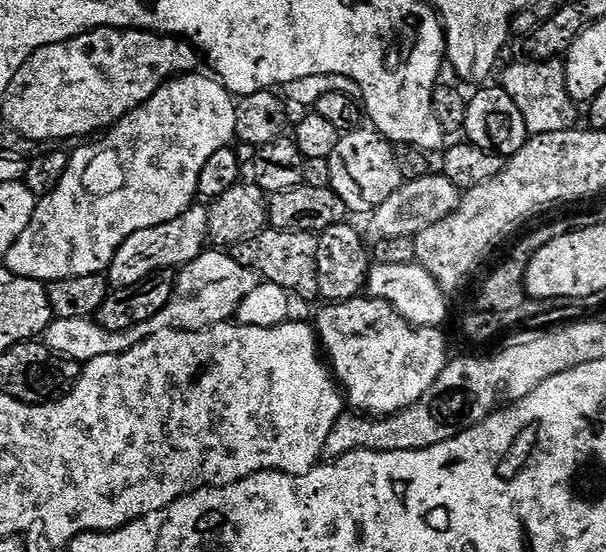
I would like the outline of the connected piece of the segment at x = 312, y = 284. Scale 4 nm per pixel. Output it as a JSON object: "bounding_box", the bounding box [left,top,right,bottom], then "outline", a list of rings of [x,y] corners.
{"bounding_box":[230,228,318,294],"outline":[[[265,228],[252,238],[231,247],[230,253],[242,268],[256,271],[263,281],[278,284],[284,290],[296,294],[316,294],[316,257],[318,256],[317,235],[295,234],[285,230]]]}

